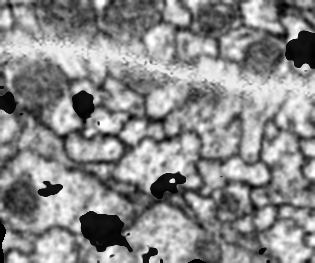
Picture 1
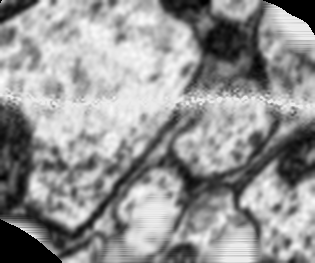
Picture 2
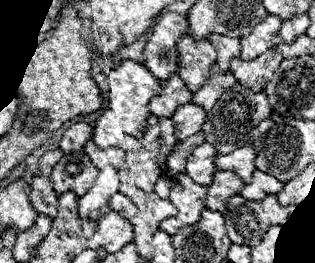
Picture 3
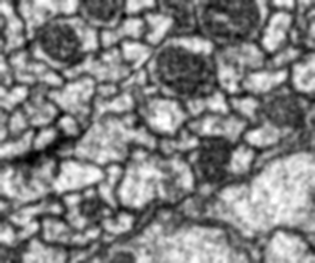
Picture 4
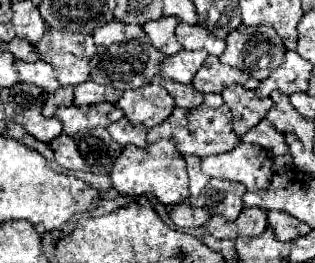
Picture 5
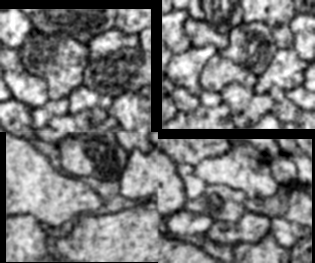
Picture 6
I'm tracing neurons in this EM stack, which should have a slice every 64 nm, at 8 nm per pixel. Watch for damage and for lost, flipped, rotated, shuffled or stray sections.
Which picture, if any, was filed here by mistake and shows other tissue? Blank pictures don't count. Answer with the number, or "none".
2

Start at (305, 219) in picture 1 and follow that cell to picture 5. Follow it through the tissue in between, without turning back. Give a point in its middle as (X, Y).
(287, 229)

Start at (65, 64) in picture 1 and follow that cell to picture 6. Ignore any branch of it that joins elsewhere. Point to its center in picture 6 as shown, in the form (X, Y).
(28, 89)

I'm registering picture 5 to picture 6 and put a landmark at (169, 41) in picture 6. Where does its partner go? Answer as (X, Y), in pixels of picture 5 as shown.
(161, 43)

